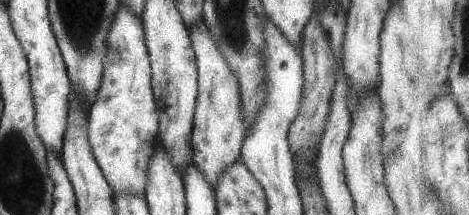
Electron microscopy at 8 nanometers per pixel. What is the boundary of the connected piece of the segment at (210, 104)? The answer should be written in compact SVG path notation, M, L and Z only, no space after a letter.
M202 19L187 31L198 75L196 104L189 136L191 162L214 189L225 168L240 159L240 147L246 133L240 118L240 89Z

